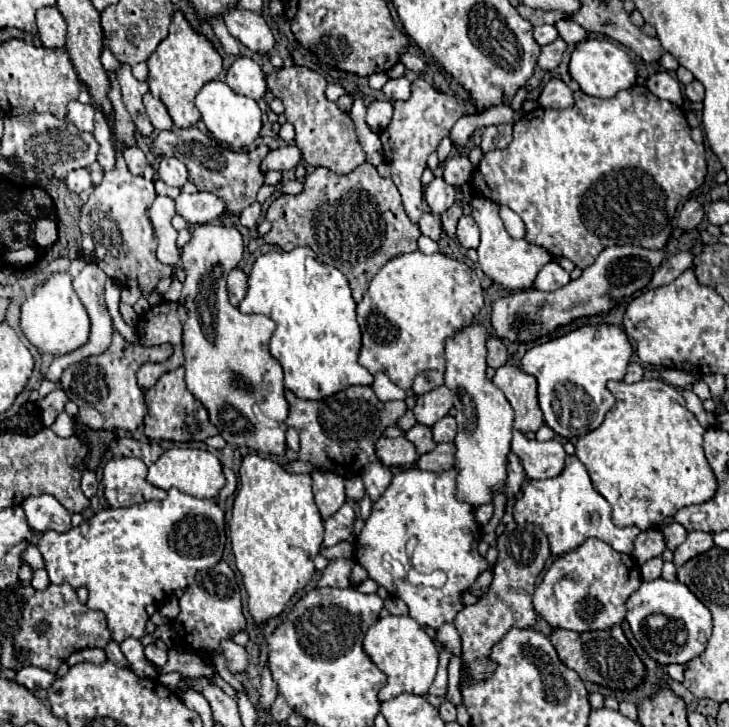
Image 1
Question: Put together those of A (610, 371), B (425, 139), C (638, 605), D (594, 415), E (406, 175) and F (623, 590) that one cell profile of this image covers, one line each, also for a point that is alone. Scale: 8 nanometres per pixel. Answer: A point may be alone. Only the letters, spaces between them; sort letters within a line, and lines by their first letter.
A D
B E
C
F

